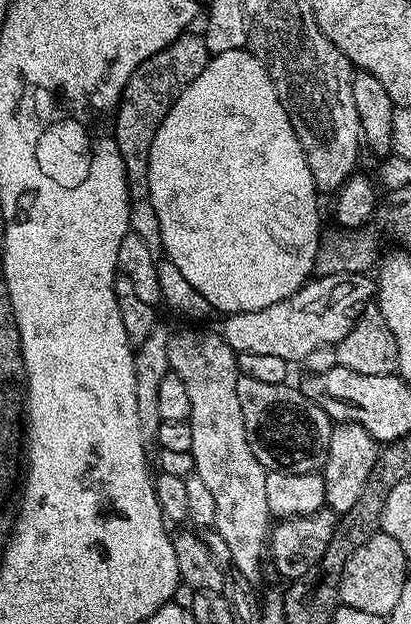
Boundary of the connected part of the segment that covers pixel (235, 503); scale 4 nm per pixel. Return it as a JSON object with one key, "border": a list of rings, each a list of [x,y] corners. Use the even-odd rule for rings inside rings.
{"border":[[[191,325],[187,327],[188,331],[179,331],[170,336],[168,341],[168,361],[170,363],[170,370],[173,370],[177,373],[177,377],[181,377],[181,381],[185,381],[185,390],[189,392],[189,405],[191,406],[191,418],[189,420],[191,428],[193,429],[193,445],[191,446],[191,456],[193,457],[193,461],[195,462],[195,469],[194,474],[199,475],[201,477],[201,481],[205,481],[205,485],[209,489],[209,494],[213,496],[213,501],[217,505],[217,517],[215,518],[215,526],[213,530],[217,533],[221,533],[221,537],[225,540],[225,545],[229,549],[229,557],[231,558],[230,566],[236,567],[238,571],[240,571],[247,580],[252,583],[252,585],[258,584],[259,574],[262,573],[263,567],[263,559],[265,563],[265,556],[268,554],[269,551],[269,532],[273,526],[273,516],[269,513],[269,505],[265,501],[265,477],[267,476],[268,470],[267,468],[261,465],[261,461],[257,461],[257,457],[253,457],[253,449],[249,449],[249,441],[245,437],[245,421],[241,421],[241,405],[237,402],[237,381],[239,380],[240,373],[239,373],[239,365],[237,362],[237,355],[236,352],[231,350],[231,347],[224,341],[222,334],[218,330],[215,331],[202,331],[204,329],[202,326],[199,325]]]}

